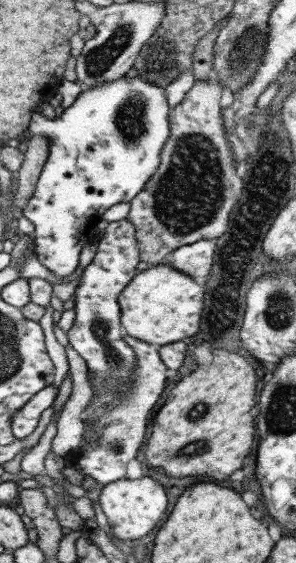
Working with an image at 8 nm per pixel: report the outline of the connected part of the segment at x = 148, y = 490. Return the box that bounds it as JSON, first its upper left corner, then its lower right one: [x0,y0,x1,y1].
[98,477,167,543]

